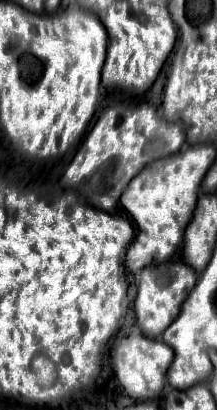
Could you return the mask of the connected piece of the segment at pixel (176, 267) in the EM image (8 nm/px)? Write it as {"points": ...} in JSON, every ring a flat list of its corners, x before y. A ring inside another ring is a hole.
{"points":[[171,261,155,269,147,267,139,273,139,293,135,299,135,313,137,313,137,323,145,337,153,339,161,337,161,333,177,319,177,313,185,297,193,291,195,283,197,283,197,273,183,261]]}

